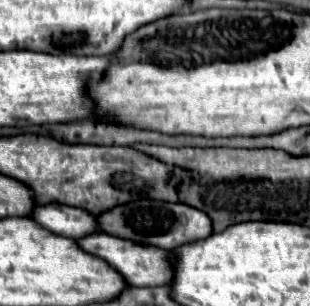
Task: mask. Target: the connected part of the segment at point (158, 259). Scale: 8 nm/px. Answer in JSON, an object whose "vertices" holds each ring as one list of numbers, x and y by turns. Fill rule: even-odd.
{"vertices":[[94,232,94,234,88,234,84,238,78,238,76,244,84,252,108,262,114,270,118,270,118,274,130,286,168,286,172,280,172,264,170,264,168,250,136,244,136,242,122,240,122,238,114,238,114,236,104,234,104,232]]}

